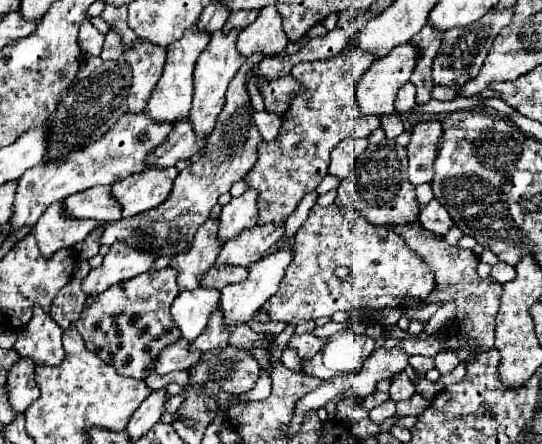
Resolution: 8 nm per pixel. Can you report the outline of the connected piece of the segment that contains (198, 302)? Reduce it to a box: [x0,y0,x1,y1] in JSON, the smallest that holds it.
[172,286,220,342]

